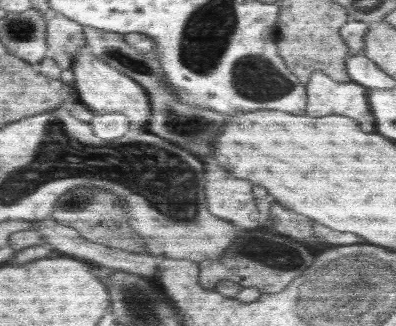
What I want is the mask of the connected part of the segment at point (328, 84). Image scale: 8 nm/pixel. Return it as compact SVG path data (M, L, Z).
M324 71L311 74L305 84L308 116L328 116L342 114L360 122L364 132L374 132L374 116L367 99L367 87L350 81L336 82Z

